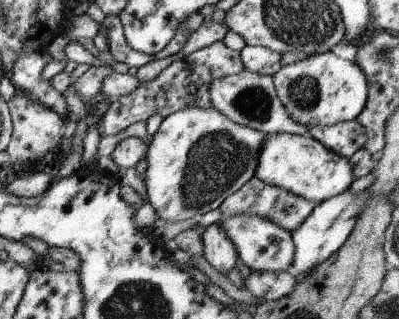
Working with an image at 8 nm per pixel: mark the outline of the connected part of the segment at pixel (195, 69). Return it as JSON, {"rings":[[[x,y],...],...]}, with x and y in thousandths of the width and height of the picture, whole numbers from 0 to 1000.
{"rings":[[[556,129],[534,132],[524,144],[481,163],[469,179],[434,188],[393,245],[373,257],[351,257],[328,295],[281,313],[248,382],[251,426],[283,426],[283,420],[318,401],[323,389],[358,382],[383,357],[393,357],[411,373],[416,364],[461,339],[489,335],[509,339],[509,345],[529,339],[524,263],[534,251],[564,245],[564,238],[589,238],[589,232],[609,226],[609,216],[602,166],[574,154],[559,141]]]}

